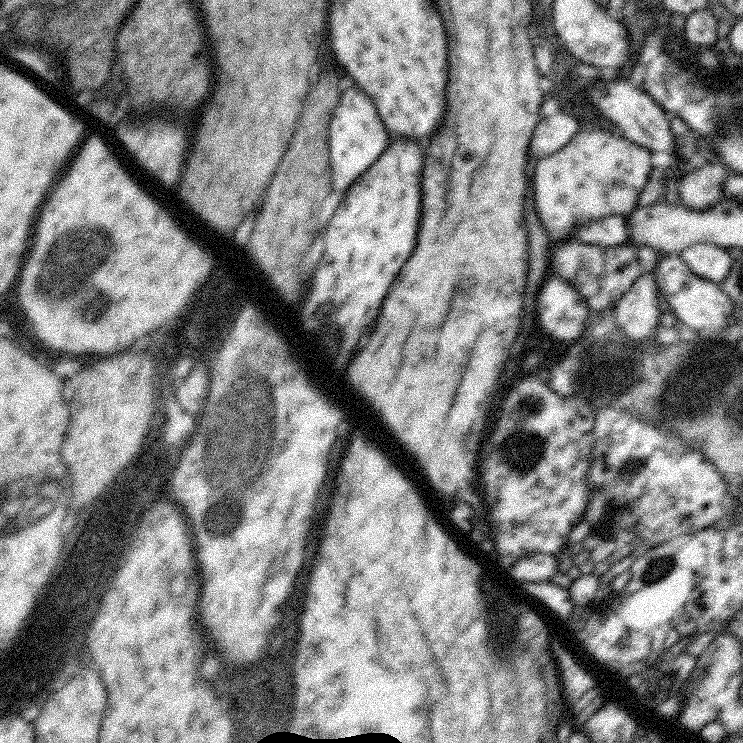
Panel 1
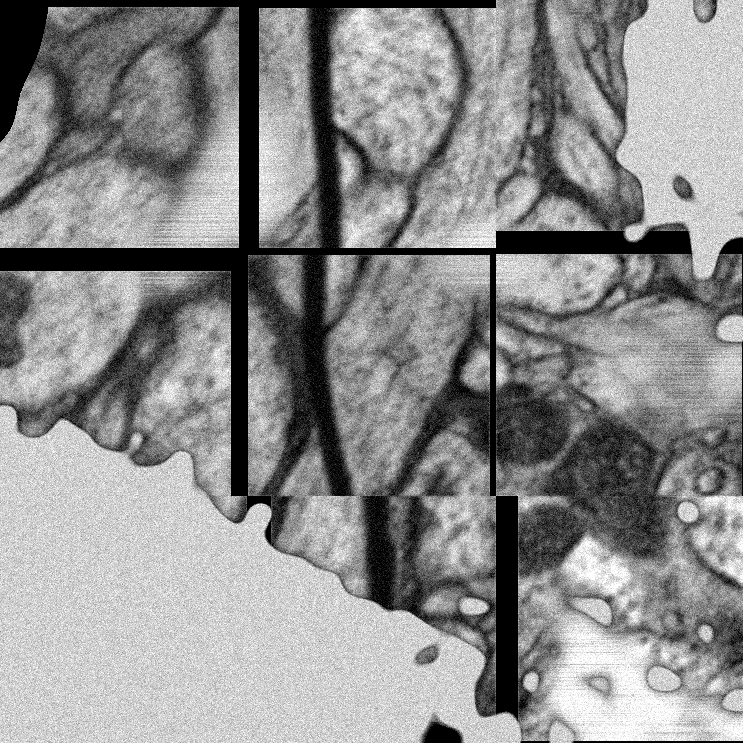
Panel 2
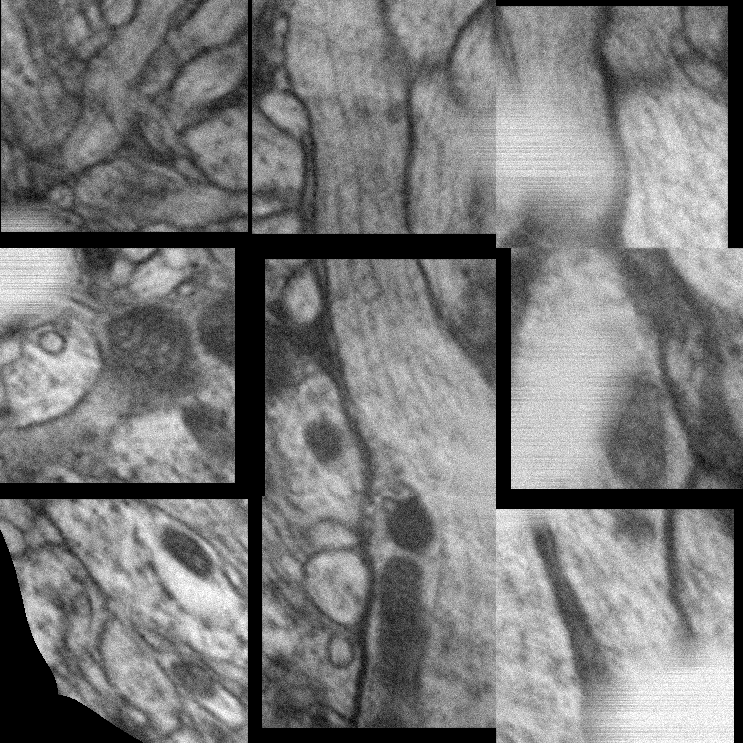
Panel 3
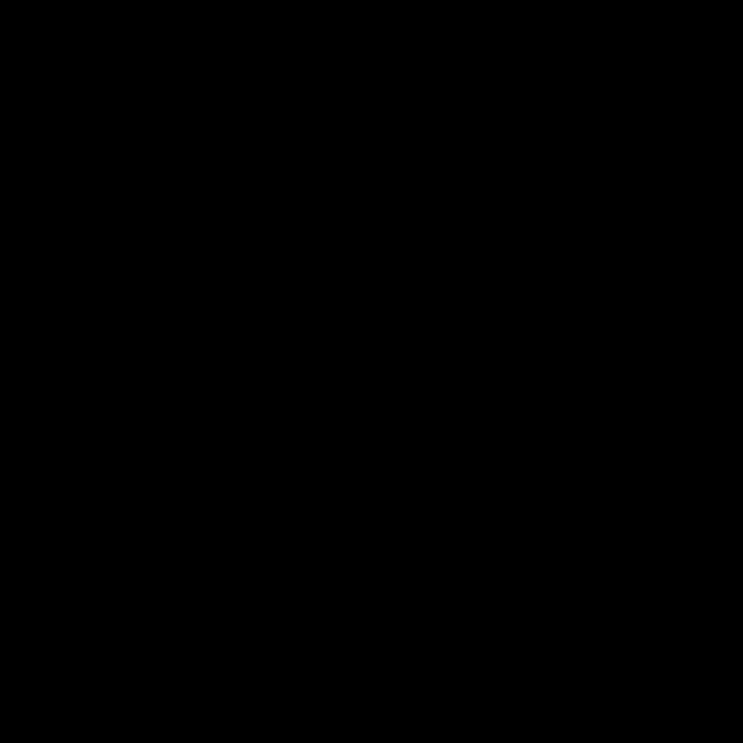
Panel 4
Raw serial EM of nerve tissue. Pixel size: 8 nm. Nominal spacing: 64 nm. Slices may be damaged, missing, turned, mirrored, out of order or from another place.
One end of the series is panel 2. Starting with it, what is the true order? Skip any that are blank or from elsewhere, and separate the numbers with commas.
2, 3, 1

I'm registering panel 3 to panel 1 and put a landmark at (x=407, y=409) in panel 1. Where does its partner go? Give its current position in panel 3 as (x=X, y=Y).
(x=415, y=392)

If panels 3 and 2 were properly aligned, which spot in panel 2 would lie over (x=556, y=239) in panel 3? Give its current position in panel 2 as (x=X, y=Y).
(x=207, y=305)

